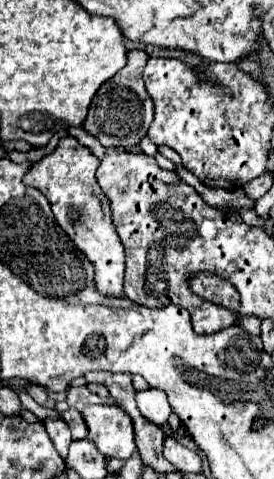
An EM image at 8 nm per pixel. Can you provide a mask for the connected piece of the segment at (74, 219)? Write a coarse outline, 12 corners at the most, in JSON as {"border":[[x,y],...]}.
{"border":[[63,136],[23,176],[123,298],[123,244],[95,180],[99,160]]}

